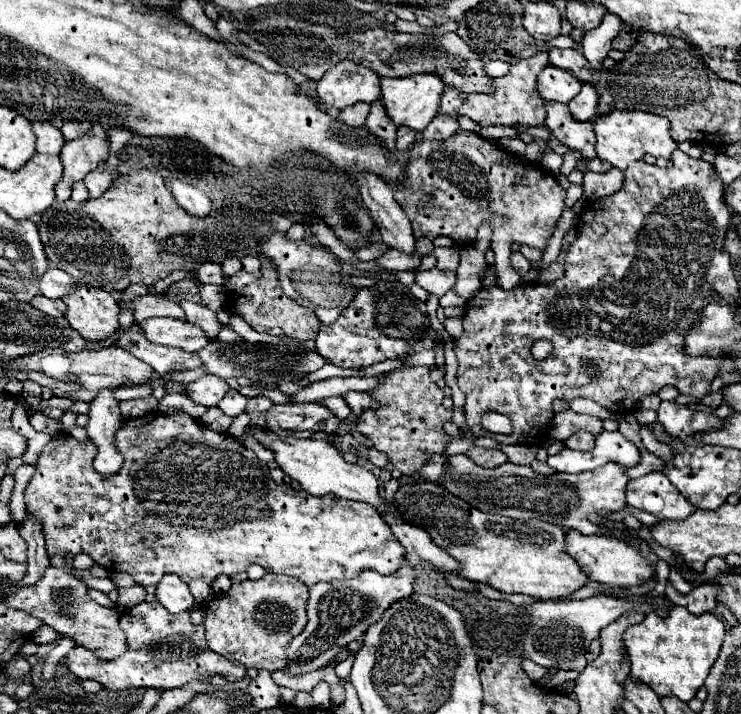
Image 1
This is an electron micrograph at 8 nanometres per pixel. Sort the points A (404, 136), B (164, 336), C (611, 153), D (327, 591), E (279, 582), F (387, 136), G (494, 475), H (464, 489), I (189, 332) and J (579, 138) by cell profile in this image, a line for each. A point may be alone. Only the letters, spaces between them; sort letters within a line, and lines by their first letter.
A
B I
C
D
E
F
G H
J

